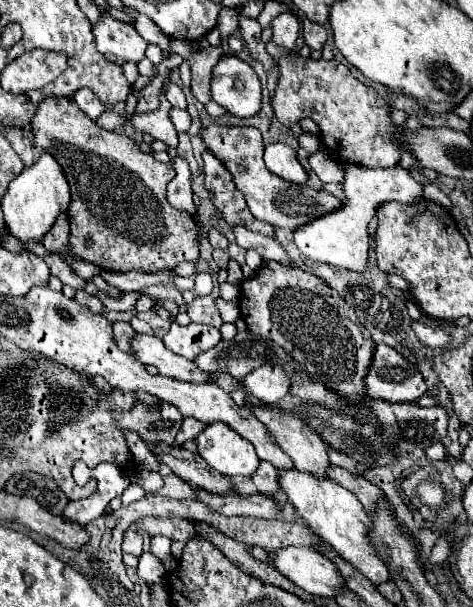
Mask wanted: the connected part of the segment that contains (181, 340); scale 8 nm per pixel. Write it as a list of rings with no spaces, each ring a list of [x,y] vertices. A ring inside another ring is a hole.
[[[155,305],[153,309],[158,315],[169,318],[171,321],[169,333],[163,337],[163,343],[175,355],[181,355],[185,359],[195,361],[197,355],[209,351],[211,347],[215,347],[221,341],[221,333],[215,327],[207,327],[207,325],[181,327],[175,323],[164,307]]]

